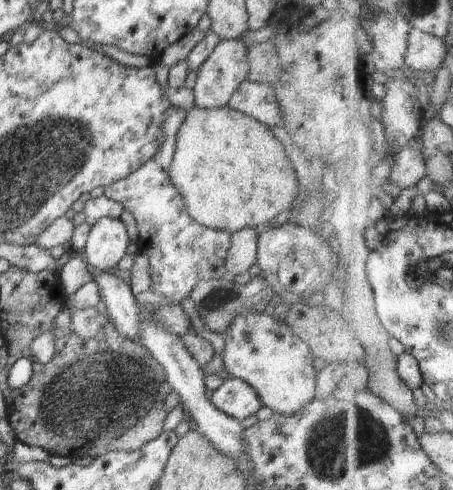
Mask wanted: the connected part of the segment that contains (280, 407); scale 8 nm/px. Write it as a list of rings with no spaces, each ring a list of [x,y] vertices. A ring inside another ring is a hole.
[[[247,310],[241,313],[224,334],[226,348],[223,352],[225,370],[246,382],[257,393],[260,403],[272,409],[274,414],[289,416],[303,410],[315,399],[316,372],[312,368],[312,352],[287,328],[284,321],[279,321],[275,316],[266,313],[252,313]]]

